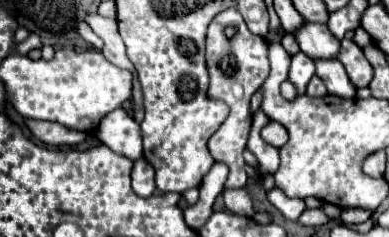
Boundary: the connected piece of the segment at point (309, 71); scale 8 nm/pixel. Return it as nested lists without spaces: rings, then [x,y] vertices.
[[[297,53],[291,59],[291,69],[289,69],[289,81],[295,83],[299,95],[305,93],[305,87],[309,83],[309,79],[315,75],[315,61],[309,59],[305,53]]]

